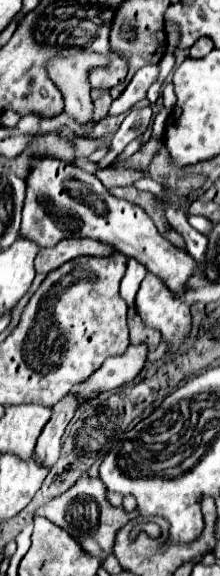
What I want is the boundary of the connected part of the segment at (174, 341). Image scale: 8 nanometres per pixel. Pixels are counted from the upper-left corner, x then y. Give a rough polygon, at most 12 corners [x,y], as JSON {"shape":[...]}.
{"shape":[[150,272],[136,294],[146,326],[176,350],[190,330],[190,308]]}

